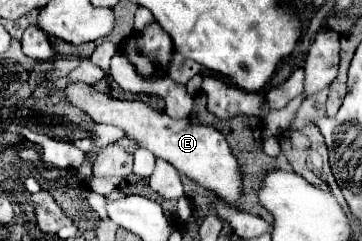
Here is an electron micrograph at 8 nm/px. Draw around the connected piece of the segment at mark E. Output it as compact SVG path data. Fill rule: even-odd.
M68 83L64 95L70 105L86 113L94 123L108 123L120 127L130 141L152 151L158 159L172 163L192 181L212 189L224 201L238 201L242 197L242 173L238 173L236 157L232 155L224 135L216 127L192 123L190 119L170 119L166 113L152 109L142 101L120 101L96 91L86 83Z

